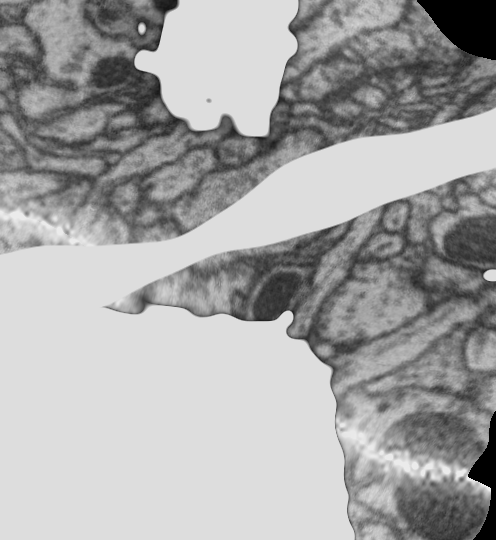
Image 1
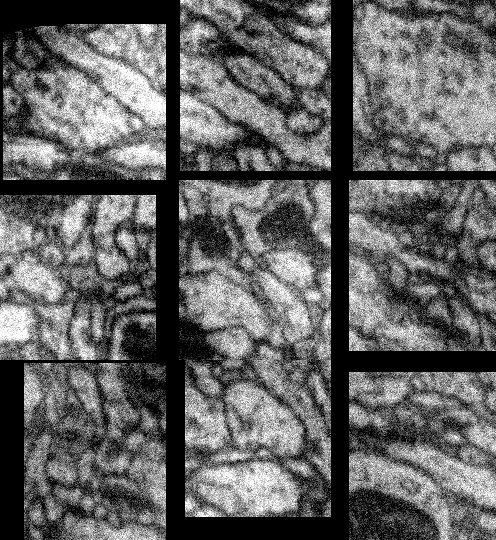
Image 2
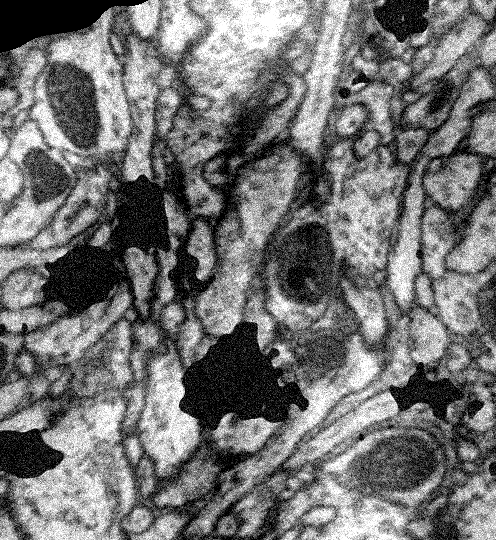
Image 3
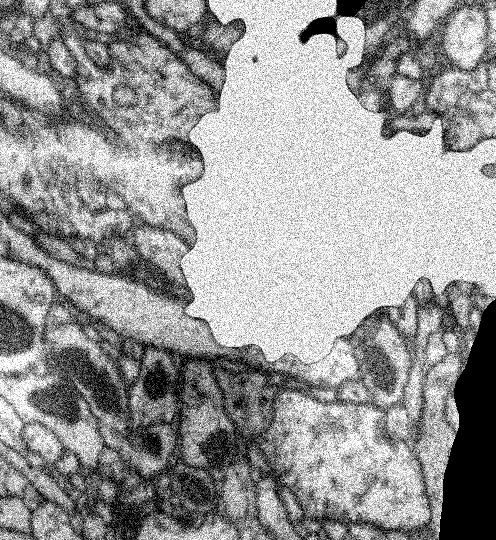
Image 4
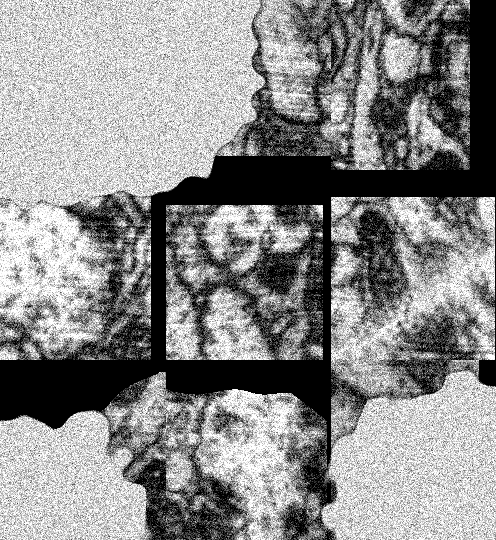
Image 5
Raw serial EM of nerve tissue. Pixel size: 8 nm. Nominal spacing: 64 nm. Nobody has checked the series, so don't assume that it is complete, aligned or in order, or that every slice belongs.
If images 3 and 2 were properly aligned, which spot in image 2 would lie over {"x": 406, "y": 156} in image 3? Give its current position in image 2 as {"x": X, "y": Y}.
{"x": 31, "y": 50}

